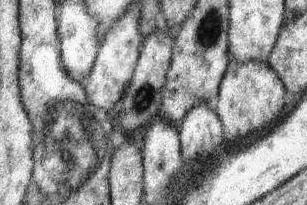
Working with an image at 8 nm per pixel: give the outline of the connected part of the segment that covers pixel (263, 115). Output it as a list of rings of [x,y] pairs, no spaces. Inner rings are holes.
[[[268,62],[229,63],[217,98],[216,112],[225,127],[225,141],[240,141],[252,133],[264,131],[286,107],[286,88]]]

